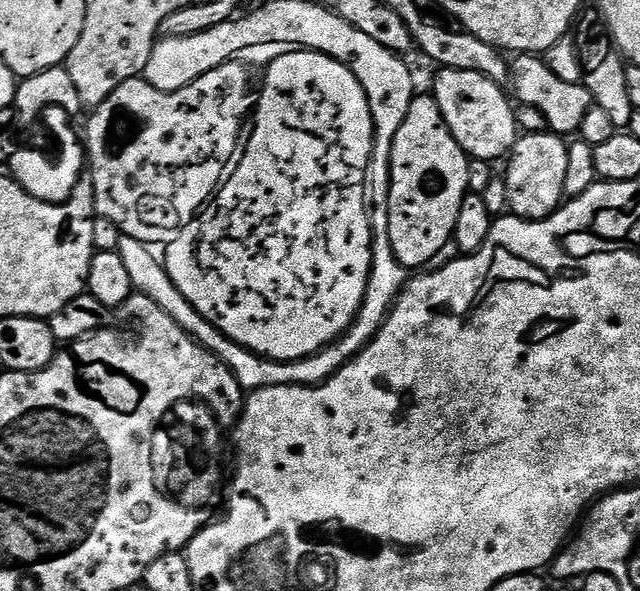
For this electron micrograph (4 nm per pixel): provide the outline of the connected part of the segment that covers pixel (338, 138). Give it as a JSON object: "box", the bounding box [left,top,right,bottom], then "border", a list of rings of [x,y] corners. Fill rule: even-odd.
{"box":[86,47,372,360],"border":[[[249,47],[247,50],[236,48],[236,53],[233,56],[223,56],[220,64],[214,64],[211,70],[202,72],[203,79],[200,80],[199,84],[194,84],[192,88],[180,93],[158,90],[146,83],[143,78],[122,82],[122,86],[118,86],[118,90],[114,90],[114,94],[110,94],[110,98],[106,98],[106,102],[102,102],[89,115],[92,117],[88,120],[86,164],[90,172],[92,168],[90,179],[96,195],[96,215],[102,218],[109,218],[118,226],[121,235],[136,238],[138,242],[147,245],[150,254],[154,254],[154,258],[160,260],[164,269],[170,274],[171,280],[178,286],[178,290],[182,290],[182,294],[190,302],[190,306],[194,306],[194,310],[198,310],[198,314],[202,314],[202,318],[206,318],[206,322],[210,322],[218,330],[222,330],[222,334],[229,336],[234,343],[241,344],[244,348],[249,348],[251,352],[257,352],[259,356],[265,356],[268,360],[297,360],[298,358],[306,358],[310,354],[322,350],[333,340],[337,340],[356,320],[358,310],[362,306],[362,298],[366,294],[368,275],[372,269],[372,231],[370,230],[370,222],[364,205],[364,180],[368,176],[368,164],[372,160],[372,115],[370,114],[369,100],[366,98],[365,91],[362,90],[358,78],[352,75],[352,72],[349,72],[348,68],[343,67],[336,59],[312,49],[308,51],[290,51],[286,53],[286,56],[282,56],[280,64],[276,64],[276,68],[272,68],[272,72],[268,72],[268,88],[264,88],[264,104],[260,104],[262,72],[266,70],[258,62],[260,53],[261,49],[258,48],[251,49]],[[235,110],[236,117],[233,118],[232,122],[224,122],[224,114],[232,114]]]}

